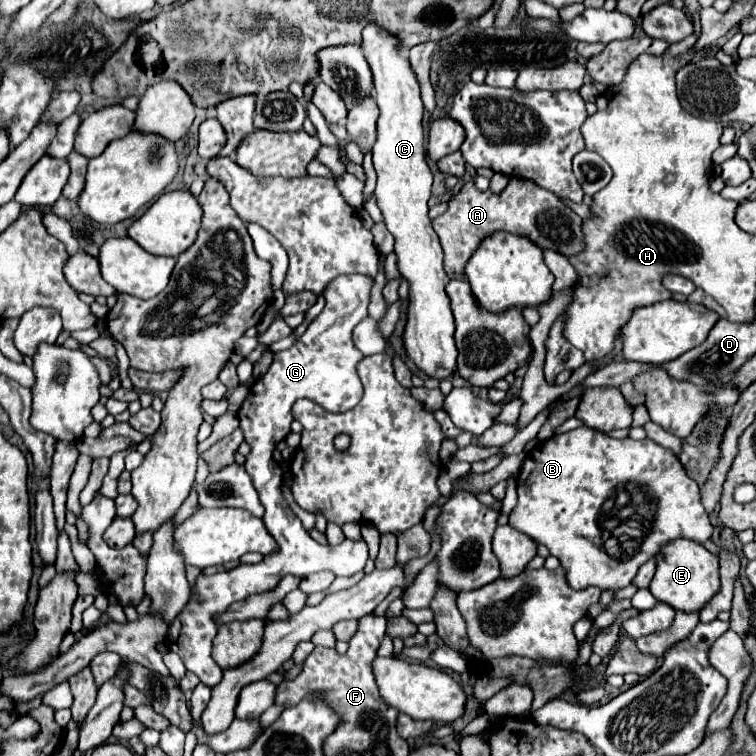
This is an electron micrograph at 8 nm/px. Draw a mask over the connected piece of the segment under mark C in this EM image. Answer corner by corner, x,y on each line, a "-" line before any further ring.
367,24
363,28
363,56
373,72
373,90
375,100
379,106
379,120
377,120
377,142
373,146
373,164
377,170
377,206
383,212
387,230
395,236
395,252
397,252
397,266
403,278
411,282
409,292
409,312
407,312
407,326
403,334
403,342
407,348
409,358
417,364
417,368
429,376
429,382
437,386
437,382
449,378
455,372
455,338
453,338
453,314
449,308
449,296
445,292
445,286
449,282
445,270
443,270
443,248
439,244
439,238
435,236
435,230
431,228
431,220
427,216
427,200
431,196
431,184
433,174
427,166
425,156
425,136
423,136
423,102
419,94
419,84
415,78
415,72
411,70
411,62
405,54
399,52
399,40
377,24

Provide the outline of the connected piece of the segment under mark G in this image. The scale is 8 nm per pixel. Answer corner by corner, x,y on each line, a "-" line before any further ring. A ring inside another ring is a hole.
347,274
331,280
331,284
327,284
327,288
323,290
325,308
321,310
321,314
309,324
307,332
289,350
275,352
269,372
253,384
249,396
245,398
237,414
245,434
245,442
251,446
251,452
245,460
245,468
265,508
265,528
275,538
279,548
253,566
239,564
231,572
219,572
213,576
199,574
195,584
197,600
191,600
169,626
169,648
177,652
185,668
197,674
199,680
207,686
217,686
223,676
223,670
211,658
211,640
217,634
213,616
217,612
225,612
233,602
241,602
253,594
275,590
279,580
287,574
305,578
321,570
331,570
337,576
353,576
365,568
365,540
345,540
339,546
321,546
303,530
301,520
289,510
281,496
279,486
283,478
279,464
273,460
273,450
275,444
289,434
289,424
293,422
291,406
297,398
311,398
327,412
347,412
359,404
363,396
363,386
357,376
357,364
363,360
363,354
355,348
351,336
353,328
369,316
367,306
371,302
373,282
375,280
371,276
363,274

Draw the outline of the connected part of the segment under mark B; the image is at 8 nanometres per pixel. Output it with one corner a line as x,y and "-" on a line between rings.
585,426
567,434
555,434
537,444
523,460
517,478
517,494
519,502
509,516
509,524
547,546
547,550
559,558
567,584
577,590
597,586
601,590
617,592
633,582
641,564
659,554
661,546
677,538
703,544
713,534
713,526
701,504
697,482
687,476
679,458
669,448
663,448
649,438
615,440

